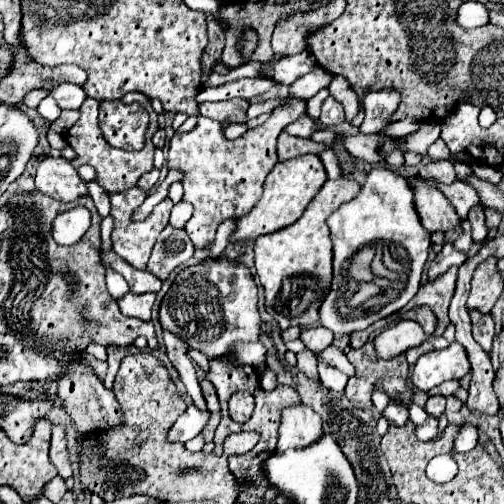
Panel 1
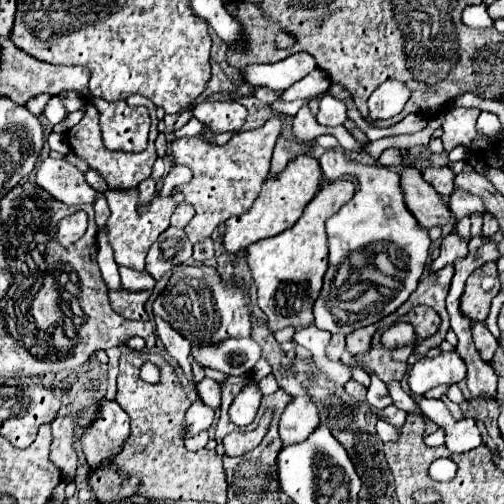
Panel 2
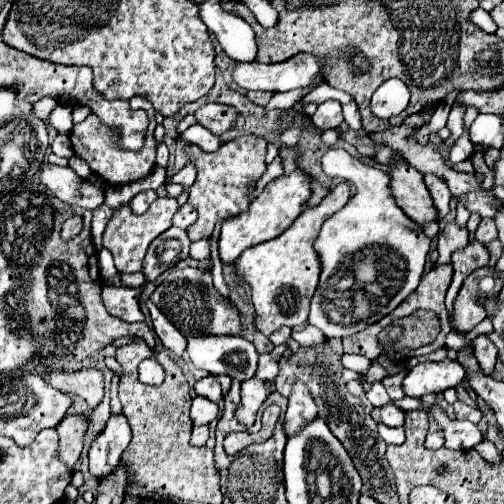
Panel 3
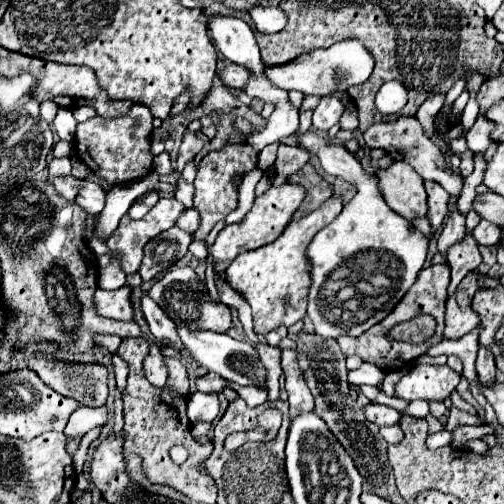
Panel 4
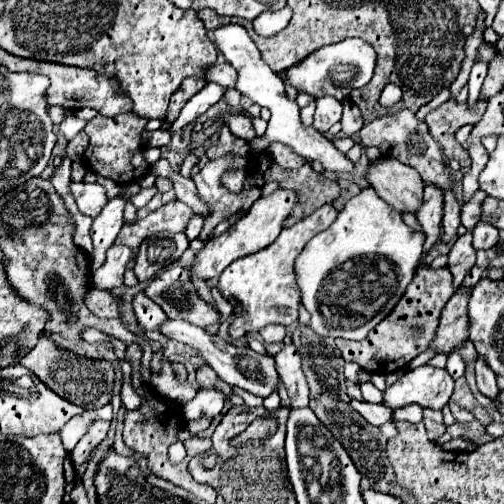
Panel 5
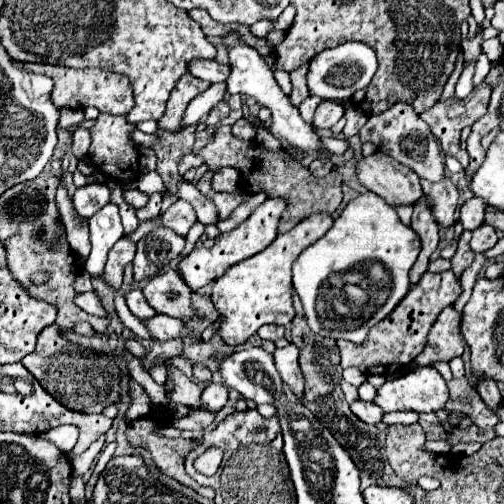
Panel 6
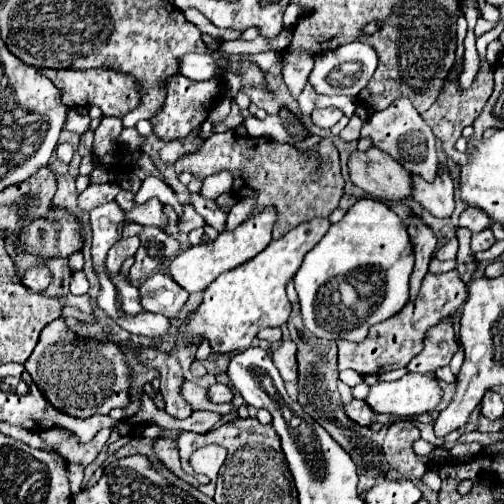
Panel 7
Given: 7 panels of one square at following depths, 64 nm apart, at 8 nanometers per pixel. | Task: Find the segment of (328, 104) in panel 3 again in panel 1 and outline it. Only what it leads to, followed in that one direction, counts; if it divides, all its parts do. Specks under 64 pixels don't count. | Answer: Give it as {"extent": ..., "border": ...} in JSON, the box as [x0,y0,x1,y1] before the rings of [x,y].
{"extent":[320,96,344,126],"border":[[[328,96],[322,104],[322,114],[320,114],[320,122],[324,126],[336,126],[340,122],[344,122],[344,108],[340,102],[336,102],[332,96]]]}

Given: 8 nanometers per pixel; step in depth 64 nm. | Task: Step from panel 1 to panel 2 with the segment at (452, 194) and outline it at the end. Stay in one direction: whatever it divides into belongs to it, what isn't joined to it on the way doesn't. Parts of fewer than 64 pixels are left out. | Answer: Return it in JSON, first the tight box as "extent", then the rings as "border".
{"extent":[450,192,486,218],"border":[[[452,192],[450,196],[450,206],[452,206],[452,212],[456,214],[456,218],[464,218],[464,216],[470,216],[474,212],[480,212],[484,214],[486,212],[486,206],[482,202],[482,198],[478,196],[472,196],[470,192]]]}

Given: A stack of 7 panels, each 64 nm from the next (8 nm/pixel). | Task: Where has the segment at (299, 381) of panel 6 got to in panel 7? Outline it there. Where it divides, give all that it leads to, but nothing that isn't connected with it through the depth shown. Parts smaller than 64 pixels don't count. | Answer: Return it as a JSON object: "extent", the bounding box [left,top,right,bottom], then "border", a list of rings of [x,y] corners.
{"extent":[270,340,298,382],"border":[[[282,340],[282,344],[278,348],[274,348],[270,356],[272,356],[274,366],[280,370],[280,376],[284,378],[284,382],[296,382],[298,380],[296,344],[292,344],[290,340]]]}

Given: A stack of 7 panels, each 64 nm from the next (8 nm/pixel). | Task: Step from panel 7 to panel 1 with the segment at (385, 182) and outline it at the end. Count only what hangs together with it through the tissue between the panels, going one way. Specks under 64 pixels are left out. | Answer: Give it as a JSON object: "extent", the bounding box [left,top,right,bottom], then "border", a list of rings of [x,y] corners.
{"extent":[408,176,460,232],"border":[[[410,176],[408,186],[414,190],[414,206],[422,226],[428,232],[448,232],[452,226],[460,224],[460,218],[456,218],[456,210],[452,210],[452,204],[448,204],[446,196],[438,188],[432,188],[418,176]]]}

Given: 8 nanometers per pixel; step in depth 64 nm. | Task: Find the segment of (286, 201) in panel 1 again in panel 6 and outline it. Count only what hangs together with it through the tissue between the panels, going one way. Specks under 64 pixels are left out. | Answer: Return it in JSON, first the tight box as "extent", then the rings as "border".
{"extent":[178,200,286,292],"border":[[[266,200],[264,204],[260,204],[256,208],[256,212],[244,220],[236,230],[228,232],[228,234],[220,234],[216,240],[214,240],[214,246],[208,250],[206,246],[200,246],[200,248],[194,248],[188,256],[184,256],[180,262],[178,262],[178,272],[182,276],[182,280],[190,286],[192,292],[196,292],[198,288],[210,284],[212,280],[220,278],[232,264],[238,264],[240,260],[246,260],[254,254],[258,254],[260,250],[264,250],[274,238],[276,238],[276,228],[278,228],[278,220],[284,212],[286,204],[284,200]]]}

